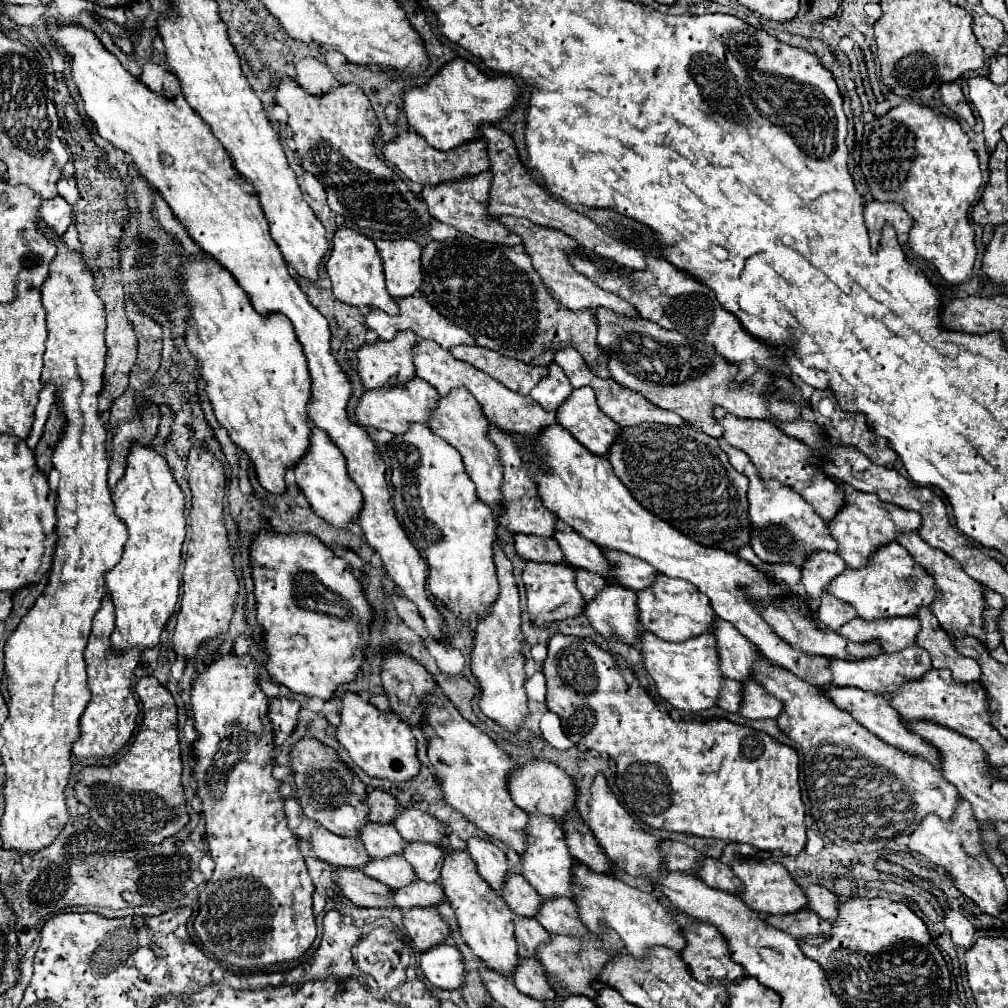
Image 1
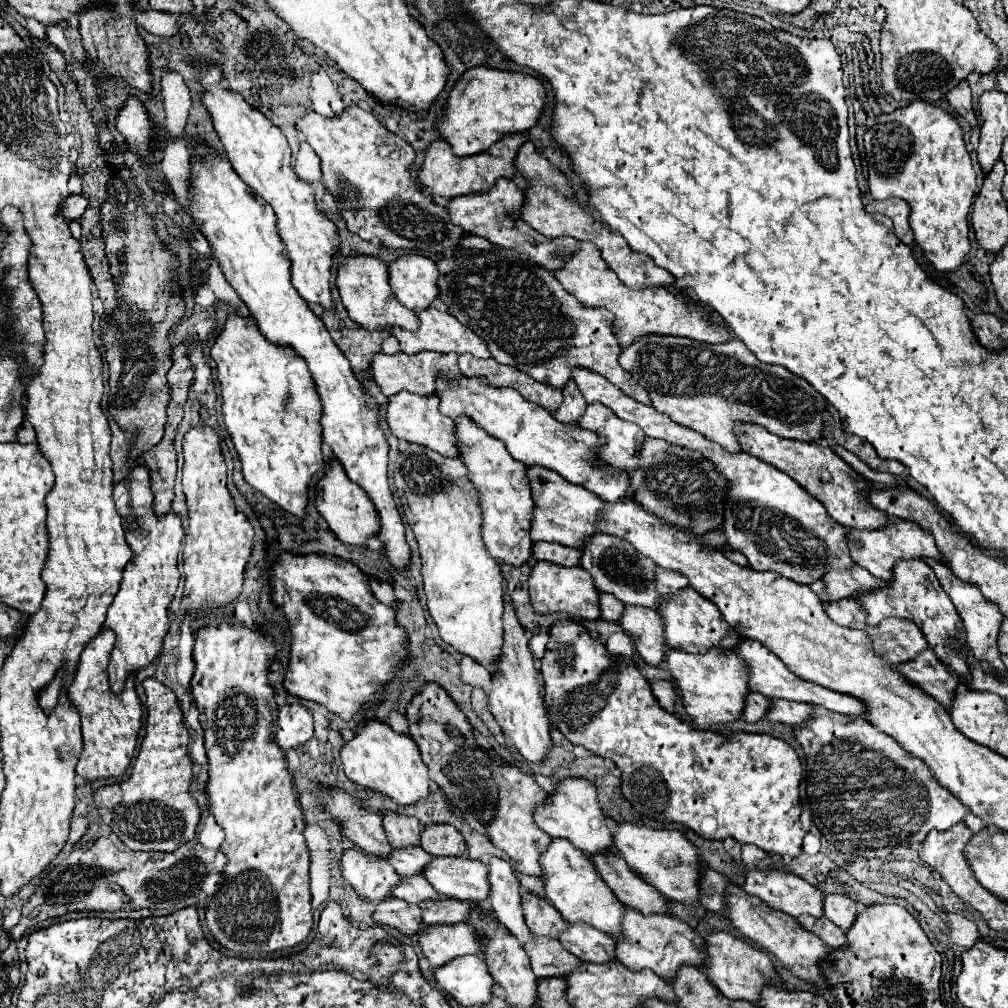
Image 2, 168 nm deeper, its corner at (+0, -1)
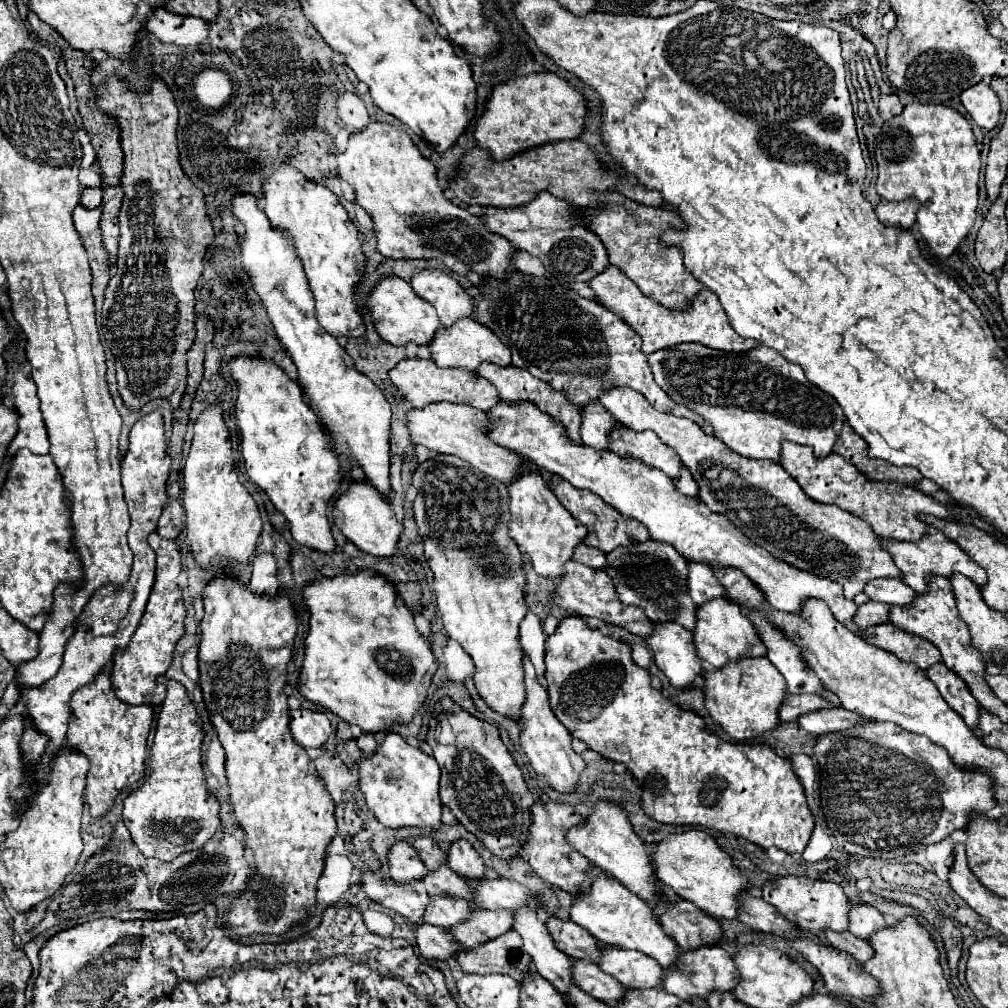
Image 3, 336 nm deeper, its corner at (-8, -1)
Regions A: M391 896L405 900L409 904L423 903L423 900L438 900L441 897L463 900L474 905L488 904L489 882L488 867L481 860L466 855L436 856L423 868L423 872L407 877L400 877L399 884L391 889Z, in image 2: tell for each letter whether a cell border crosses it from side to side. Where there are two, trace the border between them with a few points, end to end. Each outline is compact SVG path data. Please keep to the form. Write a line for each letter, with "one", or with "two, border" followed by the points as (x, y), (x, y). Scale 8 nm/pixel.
A: two, border (422, 873), (428, 883), (441, 896)

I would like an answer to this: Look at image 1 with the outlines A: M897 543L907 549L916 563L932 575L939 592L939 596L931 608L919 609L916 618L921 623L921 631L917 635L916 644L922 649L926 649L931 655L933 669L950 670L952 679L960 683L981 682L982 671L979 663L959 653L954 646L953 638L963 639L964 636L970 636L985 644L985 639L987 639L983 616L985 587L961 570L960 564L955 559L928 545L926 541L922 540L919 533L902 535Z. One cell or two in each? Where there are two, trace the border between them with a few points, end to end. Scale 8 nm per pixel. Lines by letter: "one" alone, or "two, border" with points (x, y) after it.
A: two, border (931, 608), (931, 612), (939, 624), (952, 638)

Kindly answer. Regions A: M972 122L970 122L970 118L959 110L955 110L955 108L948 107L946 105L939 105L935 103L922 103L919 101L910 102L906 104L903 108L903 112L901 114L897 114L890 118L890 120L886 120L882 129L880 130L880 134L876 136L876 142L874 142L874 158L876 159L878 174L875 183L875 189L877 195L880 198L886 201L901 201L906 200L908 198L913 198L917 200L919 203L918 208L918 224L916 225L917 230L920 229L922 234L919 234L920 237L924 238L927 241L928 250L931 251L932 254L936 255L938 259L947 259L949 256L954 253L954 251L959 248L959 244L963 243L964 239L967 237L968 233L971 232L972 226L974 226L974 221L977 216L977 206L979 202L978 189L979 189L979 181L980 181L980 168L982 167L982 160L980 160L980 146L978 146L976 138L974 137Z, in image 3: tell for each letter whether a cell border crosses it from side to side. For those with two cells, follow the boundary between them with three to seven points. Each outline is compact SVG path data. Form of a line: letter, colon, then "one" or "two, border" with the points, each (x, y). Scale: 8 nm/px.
A: one

